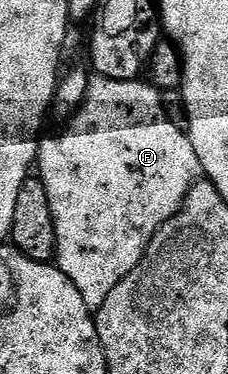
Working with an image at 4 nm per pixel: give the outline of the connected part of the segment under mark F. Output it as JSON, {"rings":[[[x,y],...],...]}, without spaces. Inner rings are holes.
{"rings":[[[94,78],[87,89],[85,100],[81,102],[81,106],[76,114],[70,118],[74,119],[66,125],[65,132],[62,135],[53,135],[50,139],[49,136],[42,138],[41,145],[37,149],[35,167],[39,172],[43,185],[46,187],[47,201],[50,202],[50,211],[56,229],[56,266],[60,267],[64,274],[80,290],[84,303],[92,311],[100,308],[119,281],[127,273],[131,273],[131,269],[135,269],[135,265],[139,265],[139,261],[145,255],[145,251],[155,237],[156,231],[160,229],[160,226],[165,221],[179,213],[188,191],[203,175],[199,153],[195,153],[195,145],[191,145],[186,128],[182,124],[180,127],[179,124],[173,123],[172,117],[165,112],[165,103],[161,98],[163,98],[162,92],[149,81],[138,81],[135,79],[119,81],[118,79]]]}

